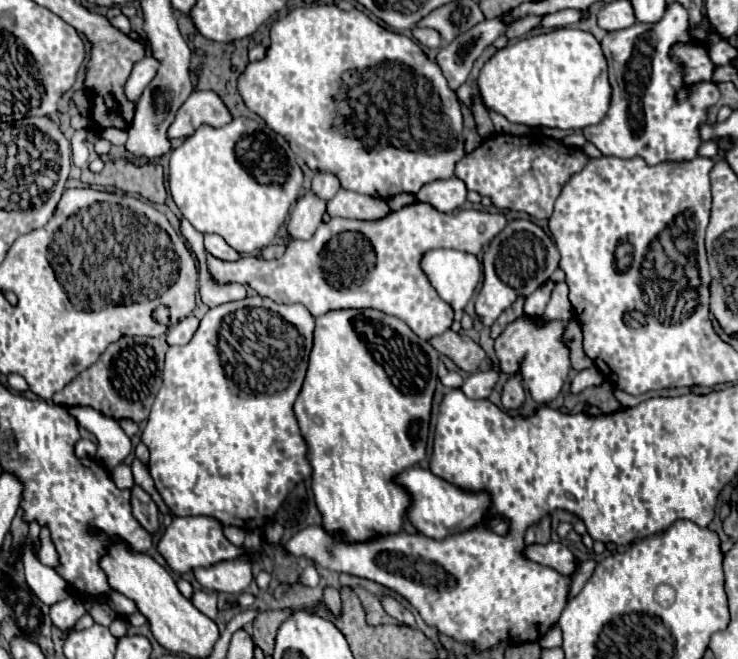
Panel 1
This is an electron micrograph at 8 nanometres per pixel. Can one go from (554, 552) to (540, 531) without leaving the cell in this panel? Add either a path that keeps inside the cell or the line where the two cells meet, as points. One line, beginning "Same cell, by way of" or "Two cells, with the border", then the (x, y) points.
Two cells, with the border (526, 547), (532, 546), (533, 544), (545, 545), (548, 544), (550, 541)

